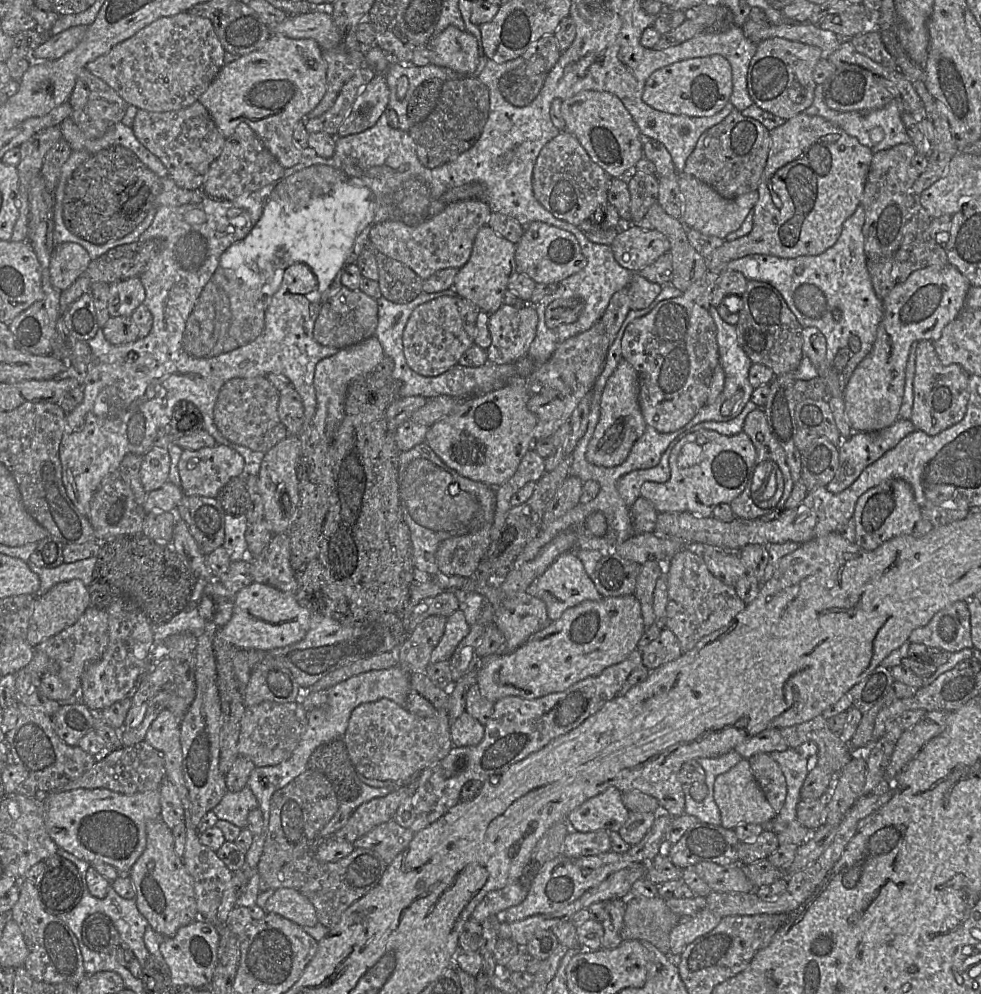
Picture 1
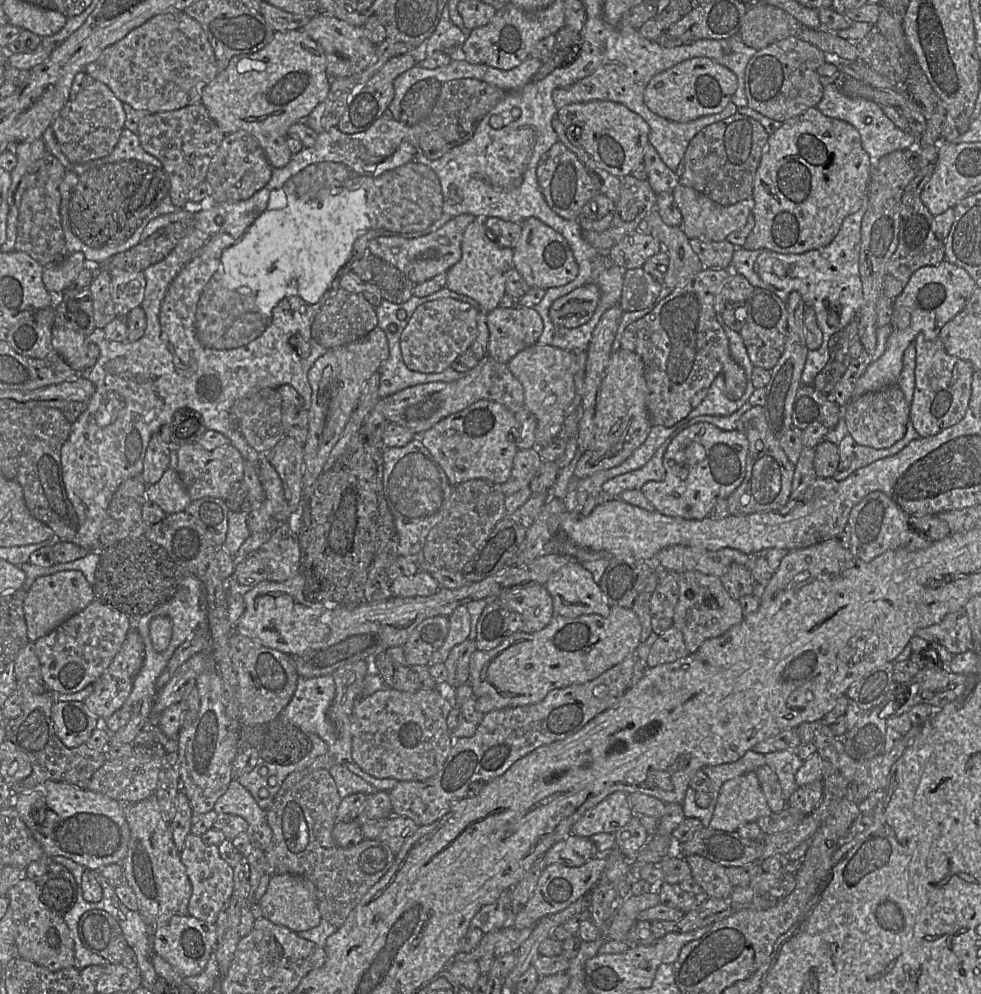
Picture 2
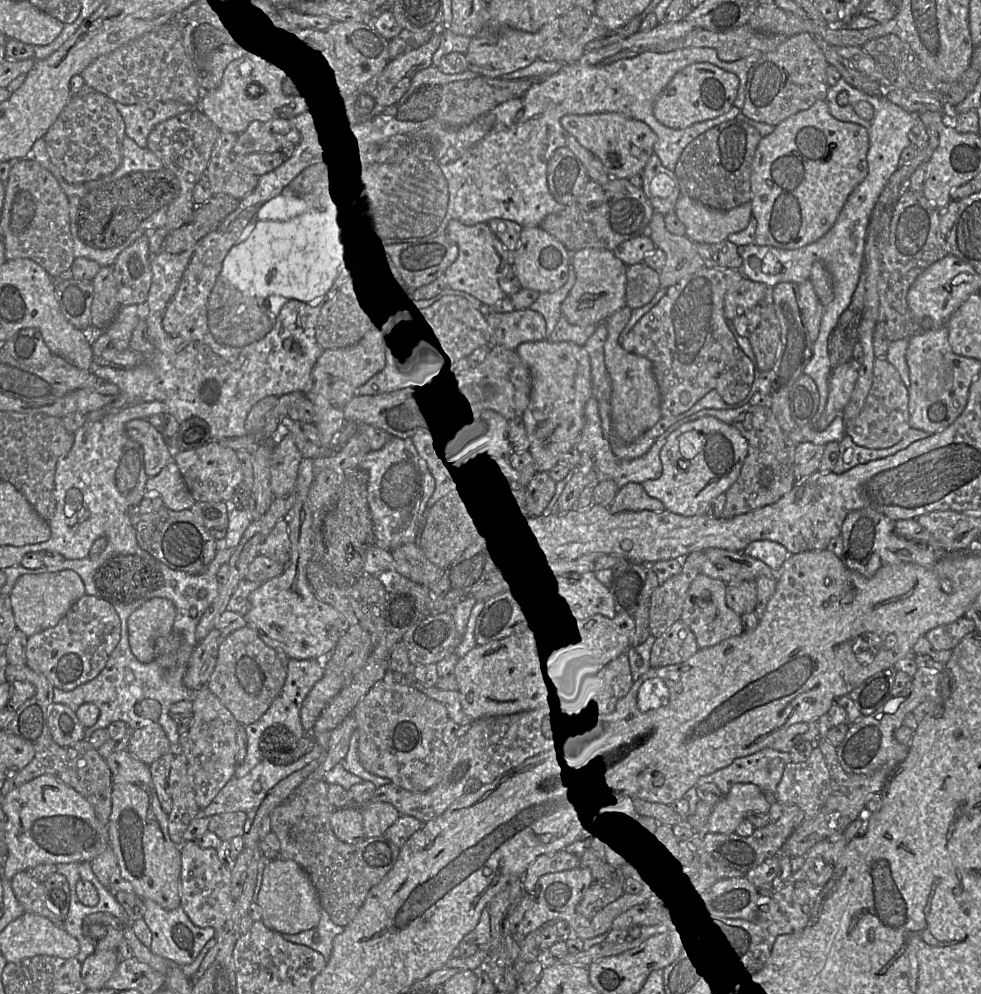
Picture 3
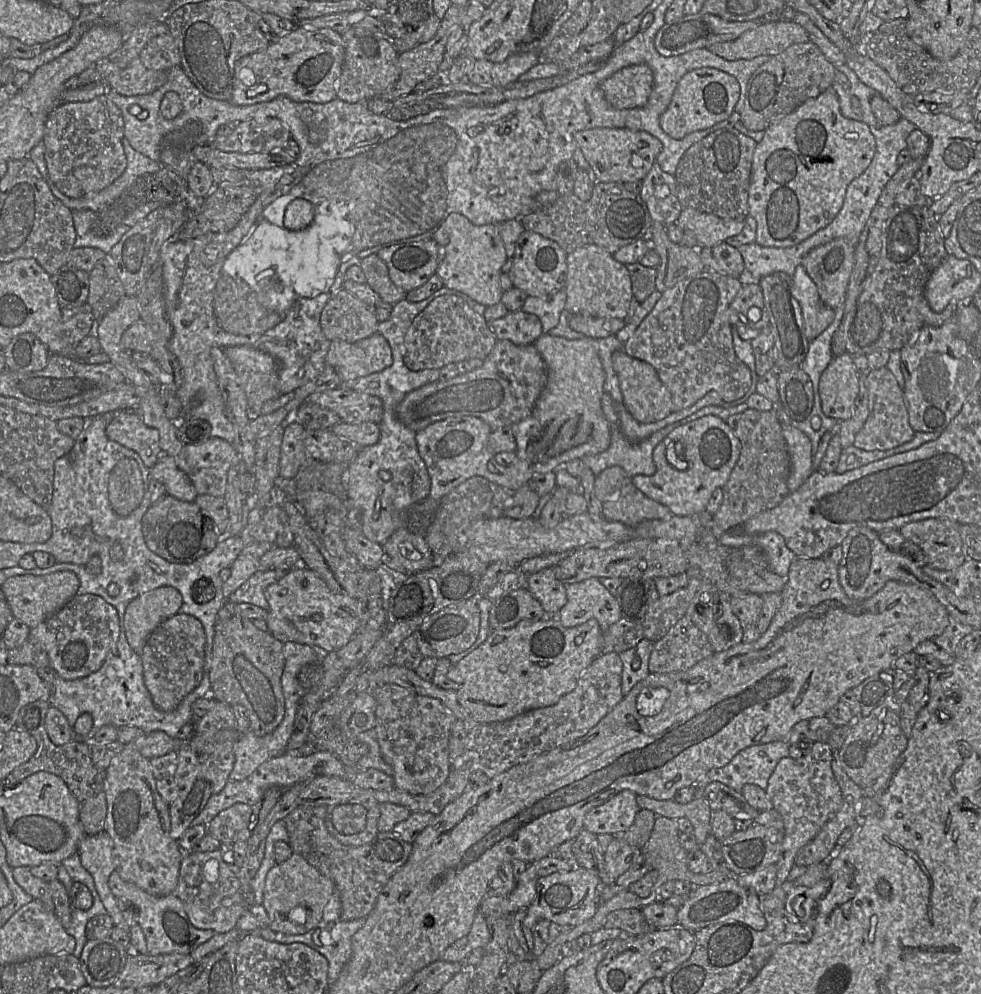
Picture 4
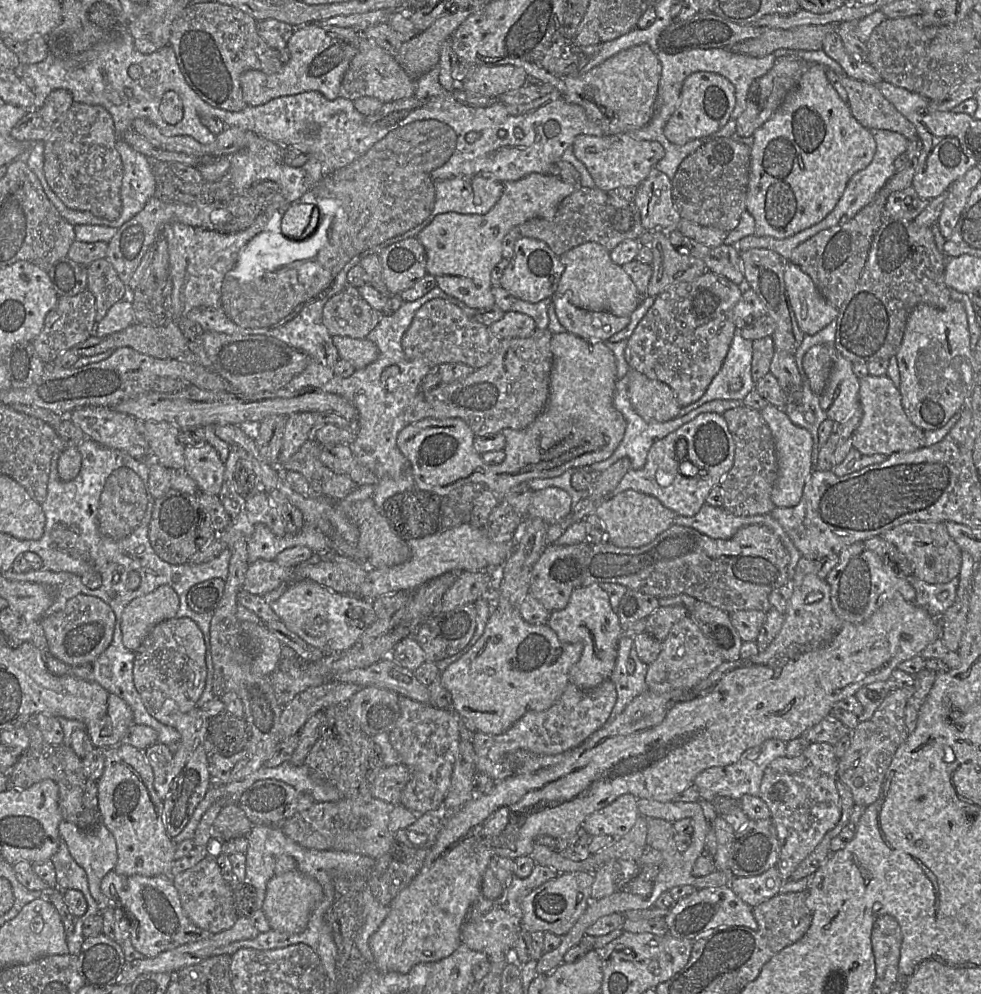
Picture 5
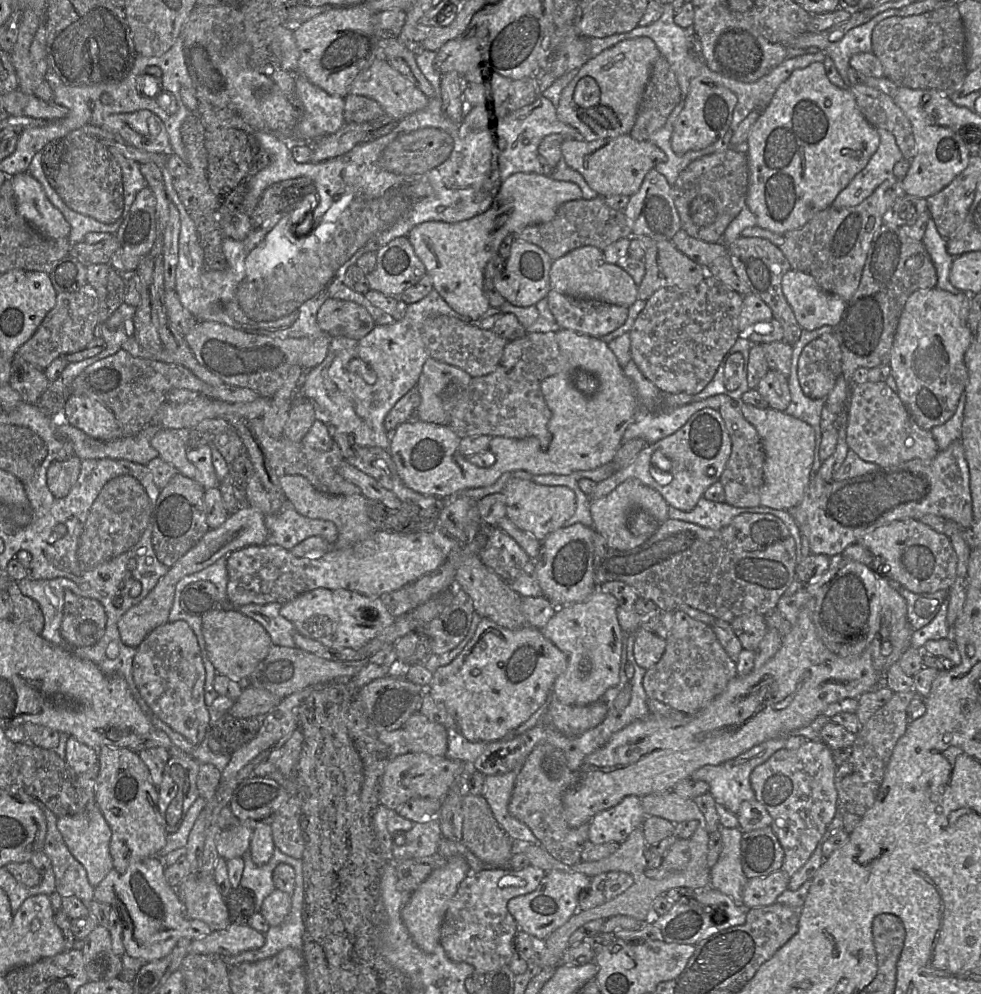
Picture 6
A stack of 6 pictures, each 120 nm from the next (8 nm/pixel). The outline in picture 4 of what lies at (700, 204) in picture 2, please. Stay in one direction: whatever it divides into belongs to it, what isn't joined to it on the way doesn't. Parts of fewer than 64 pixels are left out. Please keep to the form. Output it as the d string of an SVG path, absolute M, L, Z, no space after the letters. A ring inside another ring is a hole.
M682 208L676 225L683 231L693 233L699 247L712 247L739 234L744 227L744 222L722 219L693 208Z

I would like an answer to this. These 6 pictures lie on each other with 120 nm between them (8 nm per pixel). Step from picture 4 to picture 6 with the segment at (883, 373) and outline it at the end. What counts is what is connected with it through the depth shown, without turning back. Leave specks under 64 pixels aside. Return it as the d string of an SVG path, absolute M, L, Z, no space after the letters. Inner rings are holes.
M886 381L852 385L846 410L847 444L866 462L889 468L914 459L931 461L939 452L931 431L916 424L898 394Z

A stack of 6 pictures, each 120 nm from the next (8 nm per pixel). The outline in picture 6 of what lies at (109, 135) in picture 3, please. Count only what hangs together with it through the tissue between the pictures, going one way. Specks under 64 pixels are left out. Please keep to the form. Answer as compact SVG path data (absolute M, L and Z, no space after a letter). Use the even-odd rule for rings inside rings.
M81 130L71 132L63 139L62 163L56 176L55 190L69 208L100 222L112 223L122 214L121 167L107 146Z

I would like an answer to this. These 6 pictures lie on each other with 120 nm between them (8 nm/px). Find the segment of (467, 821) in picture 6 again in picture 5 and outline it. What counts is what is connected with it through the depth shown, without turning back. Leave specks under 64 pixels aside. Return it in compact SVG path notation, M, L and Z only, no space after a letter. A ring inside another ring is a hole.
M500 856L492 857L484 873L482 894L489 900L499 898L514 875L514 859Z

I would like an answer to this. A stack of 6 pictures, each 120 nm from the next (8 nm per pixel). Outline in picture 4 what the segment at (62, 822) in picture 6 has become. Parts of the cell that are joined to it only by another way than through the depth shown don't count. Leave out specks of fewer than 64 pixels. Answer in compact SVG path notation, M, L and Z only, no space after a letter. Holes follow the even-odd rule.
M106 830L85 835L79 842L76 854L80 857L82 866L94 879L97 893L113 921L114 926L124 932L130 932L119 909L117 898L111 892L108 880L112 872L119 866L119 858L114 854L114 842Z

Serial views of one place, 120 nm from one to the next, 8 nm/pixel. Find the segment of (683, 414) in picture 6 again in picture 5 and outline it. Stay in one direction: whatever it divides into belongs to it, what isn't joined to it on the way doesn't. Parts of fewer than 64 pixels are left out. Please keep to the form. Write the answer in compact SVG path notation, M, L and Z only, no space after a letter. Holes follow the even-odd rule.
M625 375L621 379L617 380L613 395L613 405L614 407L623 415L625 421L626 421L626 428L625 433L623 436L623 439L613 452L613 454L608 457L606 460L602 462L597 462L591 465L591 472L594 474L599 474L600 472L606 470L611 465L613 465L616 461L618 461L621 458L629 458L631 462L631 468L634 470L642 469L646 463L648 452L651 448L651 446L658 440L664 438L669 433L675 431L682 425L690 422L694 418L696 418L699 414L705 413L705 412L715 412L718 414L723 414L725 411L743 406L743 400L723 400L723 399L717 399L712 400L709 402L704 403L703 405L699 406L698 408L690 411L689 413L678 416L674 419L671 419L666 422L649 422L646 421L643 417L641 417L632 407L629 395L628 395L628 376Z

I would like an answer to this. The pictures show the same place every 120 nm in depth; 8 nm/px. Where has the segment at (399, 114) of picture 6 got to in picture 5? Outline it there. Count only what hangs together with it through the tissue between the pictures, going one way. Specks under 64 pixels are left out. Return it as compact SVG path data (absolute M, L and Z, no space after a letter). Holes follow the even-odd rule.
M361 37L358 50L342 78L339 96L351 101L373 97L384 104L415 96L415 82L394 56L369 39Z

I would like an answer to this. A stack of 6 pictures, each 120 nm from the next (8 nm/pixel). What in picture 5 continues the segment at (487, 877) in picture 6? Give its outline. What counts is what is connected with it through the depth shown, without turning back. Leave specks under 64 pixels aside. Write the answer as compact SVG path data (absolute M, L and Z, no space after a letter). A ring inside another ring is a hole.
M535 864L531 874L525 878L514 875L499 898L489 900L482 893L471 904L461 927L461 944L474 951L485 953L488 958L493 954L507 954L521 930L522 900L534 889L548 880L556 878L559 872L548 866Z

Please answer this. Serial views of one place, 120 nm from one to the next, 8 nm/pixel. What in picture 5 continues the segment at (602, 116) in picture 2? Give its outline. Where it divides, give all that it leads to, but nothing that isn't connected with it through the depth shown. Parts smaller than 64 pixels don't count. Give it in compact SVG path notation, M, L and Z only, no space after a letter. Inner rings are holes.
M629 133L615 135L579 135L572 144L574 156L586 167L595 187L609 191L619 187L638 187L656 163L665 156L663 146L656 141L637 140Z

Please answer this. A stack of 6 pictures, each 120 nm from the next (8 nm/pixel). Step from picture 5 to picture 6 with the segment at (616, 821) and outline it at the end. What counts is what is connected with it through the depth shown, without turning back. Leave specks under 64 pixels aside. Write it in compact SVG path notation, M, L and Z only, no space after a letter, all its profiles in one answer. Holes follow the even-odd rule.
M635 795L626 796L615 806L597 813L589 821L589 840L594 844L621 844L634 829L642 826L646 817L641 798Z

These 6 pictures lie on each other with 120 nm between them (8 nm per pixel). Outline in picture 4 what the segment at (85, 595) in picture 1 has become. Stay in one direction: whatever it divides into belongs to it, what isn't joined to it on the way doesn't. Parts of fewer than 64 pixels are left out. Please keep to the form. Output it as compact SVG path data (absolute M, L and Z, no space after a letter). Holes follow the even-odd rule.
M66 570L43 576L31 574L13 576L3 582L1 589L13 616L32 629L57 613L74 598L79 585L78 576Z

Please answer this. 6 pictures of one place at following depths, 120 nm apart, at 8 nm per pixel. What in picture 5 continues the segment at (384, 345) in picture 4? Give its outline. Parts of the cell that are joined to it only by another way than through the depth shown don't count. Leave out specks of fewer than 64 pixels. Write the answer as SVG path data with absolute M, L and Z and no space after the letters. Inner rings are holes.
M333 336L332 342L342 360L350 362L355 369L361 369L379 356L379 349L368 339L354 339L344 336Z

